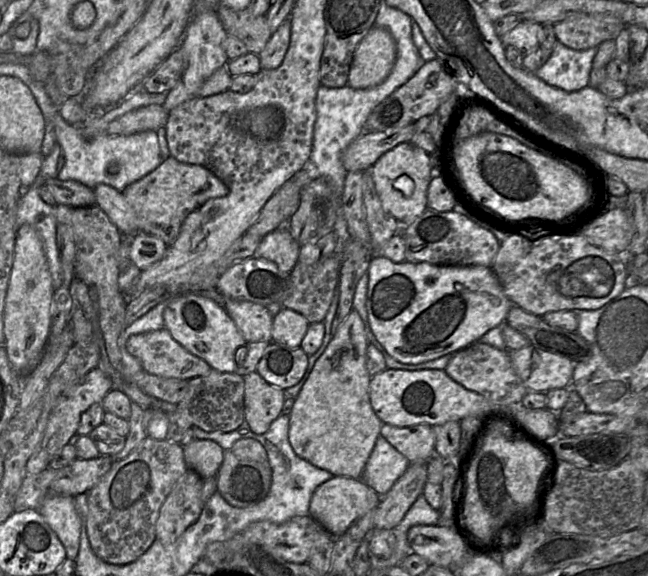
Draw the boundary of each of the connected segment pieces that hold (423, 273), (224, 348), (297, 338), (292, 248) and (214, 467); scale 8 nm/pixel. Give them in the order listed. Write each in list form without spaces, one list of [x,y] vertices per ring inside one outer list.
[[[375,255],[368,269],[368,277],[366,306],[370,329],[389,355],[403,364],[420,364],[465,349],[505,322],[514,305],[505,295],[491,266],[450,266],[407,261],[394,263]]]
[[[199,295],[175,297],[164,309],[165,329],[172,338],[191,354],[204,360],[213,370],[222,373],[236,373],[238,365],[235,354],[239,348],[246,348],[246,340],[226,310],[214,300]]]
[[[282,308],[273,320],[272,342],[293,349],[300,348],[309,326],[310,323],[302,314]]]
[[[287,224],[262,238],[254,257],[272,261],[280,271],[290,274],[298,263],[300,247],[291,235]]]
[[[196,439],[183,448],[187,469],[195,471],[203,480],[216,476],[224,460],[224,451],[217,443]]]

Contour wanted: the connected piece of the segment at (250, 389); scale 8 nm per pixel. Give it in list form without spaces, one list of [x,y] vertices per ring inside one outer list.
[[[257,372],[244,376],[245,423],[255,434],[264,434],[281,415],[285,391],[268,384]]]

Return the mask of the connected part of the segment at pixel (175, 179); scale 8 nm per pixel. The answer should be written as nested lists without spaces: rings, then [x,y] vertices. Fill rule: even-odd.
[[[169,156],[154,171],[127,186],[122,193],[141,219],[139,234],[154,235],[170,246],[176,241],[190,213],[212,198],[227,196],[229,188],[210,170]]]

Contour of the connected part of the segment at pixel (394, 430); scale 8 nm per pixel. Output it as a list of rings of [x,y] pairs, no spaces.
[[[383,423],[380,435],[403,454],[409,463],[428,462],[435,454],[434,427],[428,424],[397,427]]]

